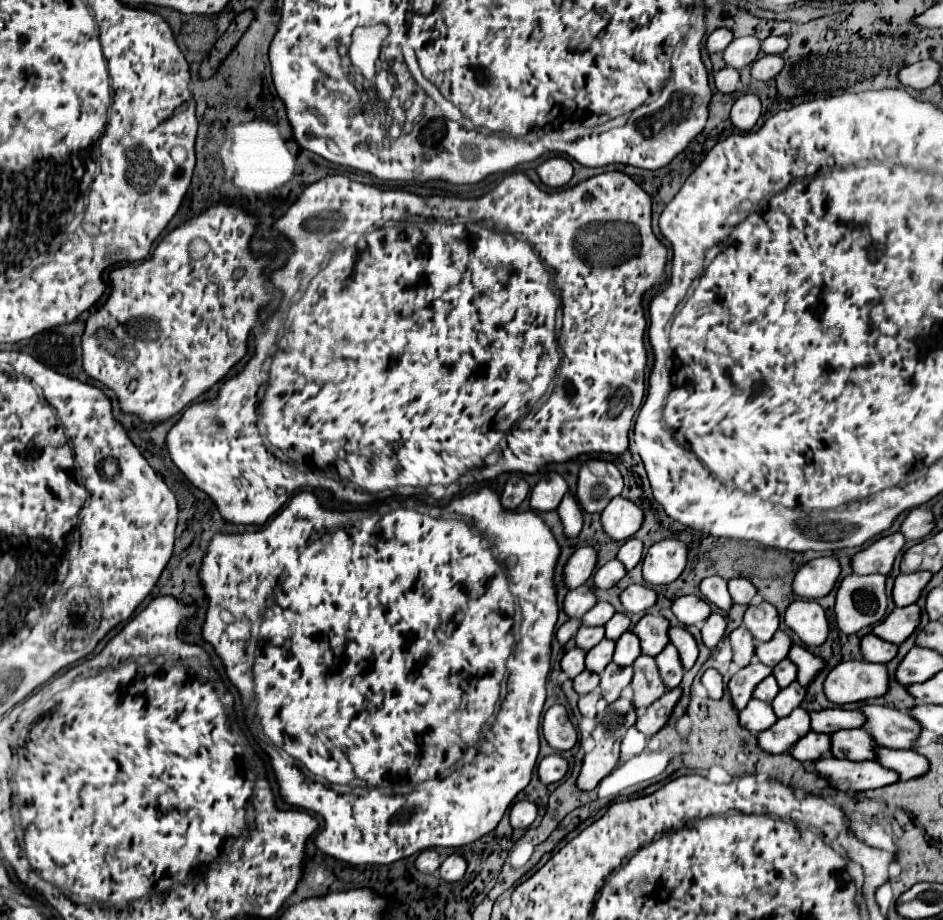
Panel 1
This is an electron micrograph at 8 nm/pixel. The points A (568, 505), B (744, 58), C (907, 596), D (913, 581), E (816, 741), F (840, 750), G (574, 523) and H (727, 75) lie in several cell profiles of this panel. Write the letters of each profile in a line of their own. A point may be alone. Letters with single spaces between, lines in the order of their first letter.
A G
B
C D
E
F
H

